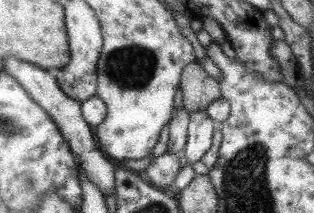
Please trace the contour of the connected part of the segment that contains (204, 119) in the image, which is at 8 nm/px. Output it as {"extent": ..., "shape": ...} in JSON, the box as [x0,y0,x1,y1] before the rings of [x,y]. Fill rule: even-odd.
{"extent":[182,110,216,164],"shape":[[[206,110],[195,111],[190,115],[189,134],[182,154],[189,164],[202,160],[210,151],[216,124]]]}

